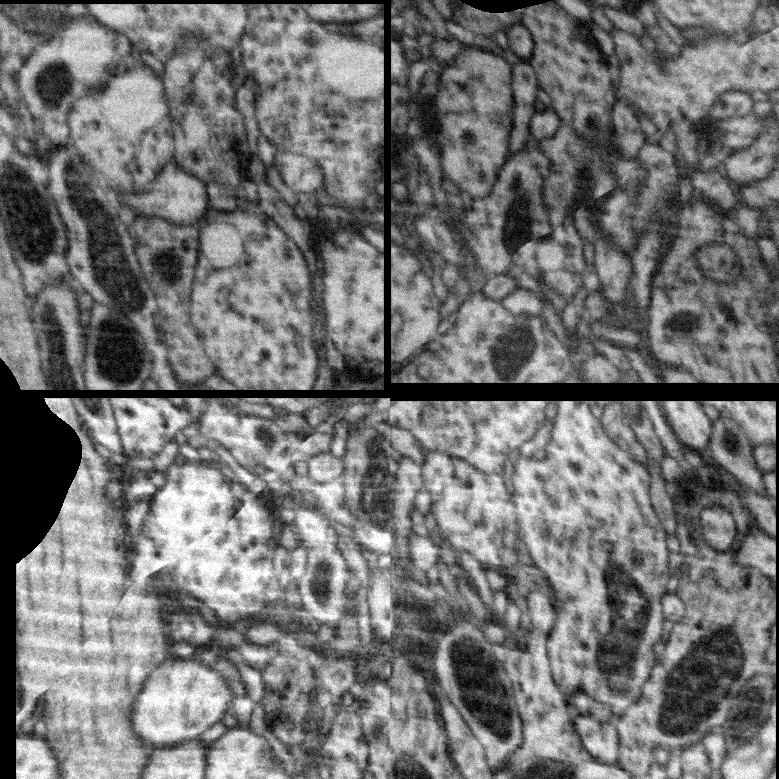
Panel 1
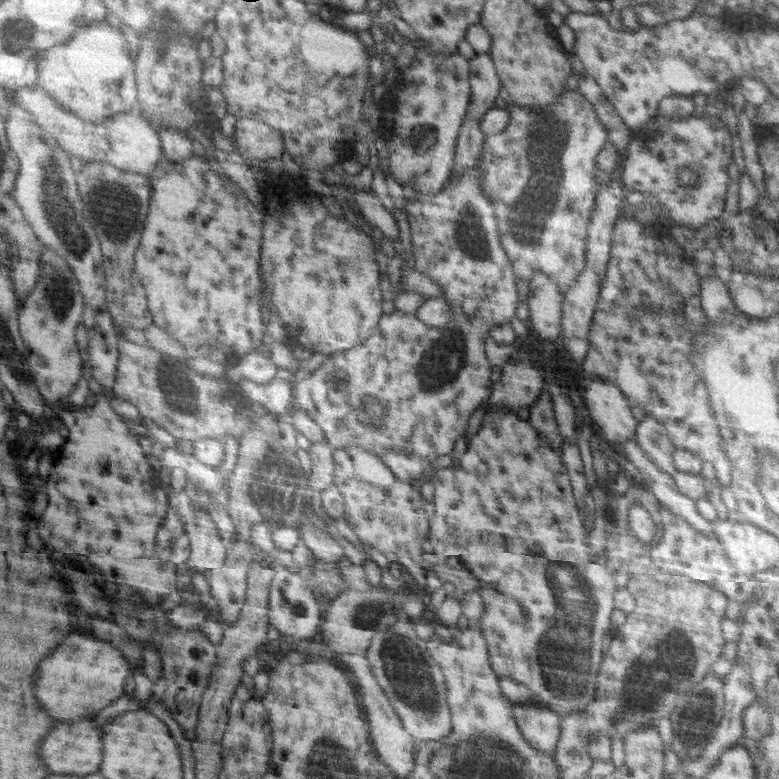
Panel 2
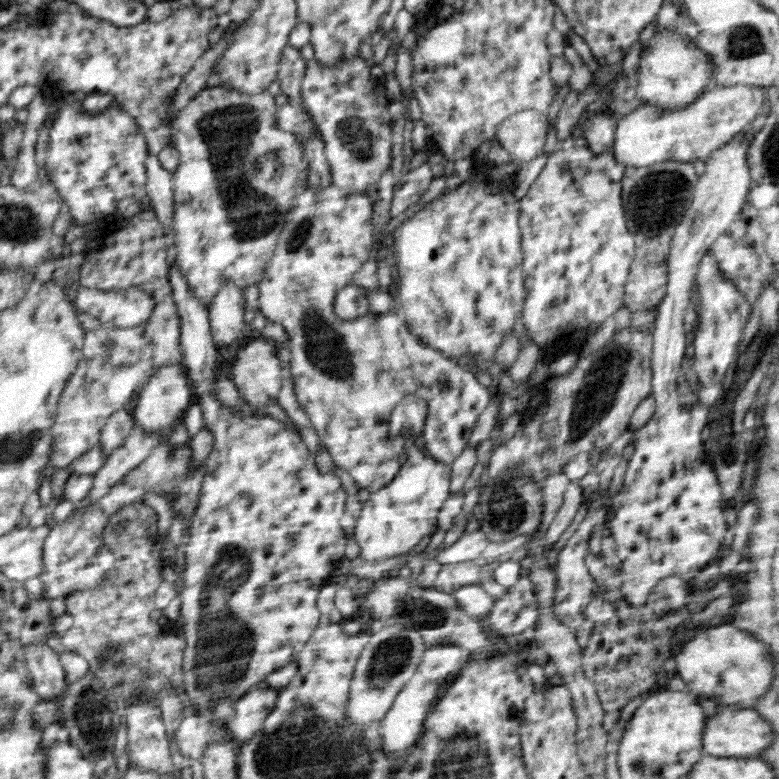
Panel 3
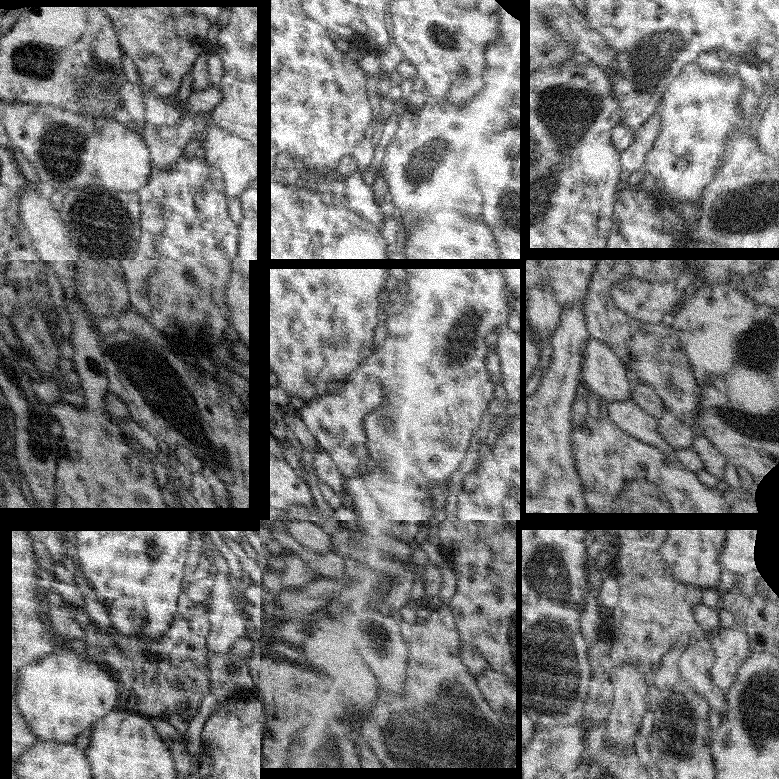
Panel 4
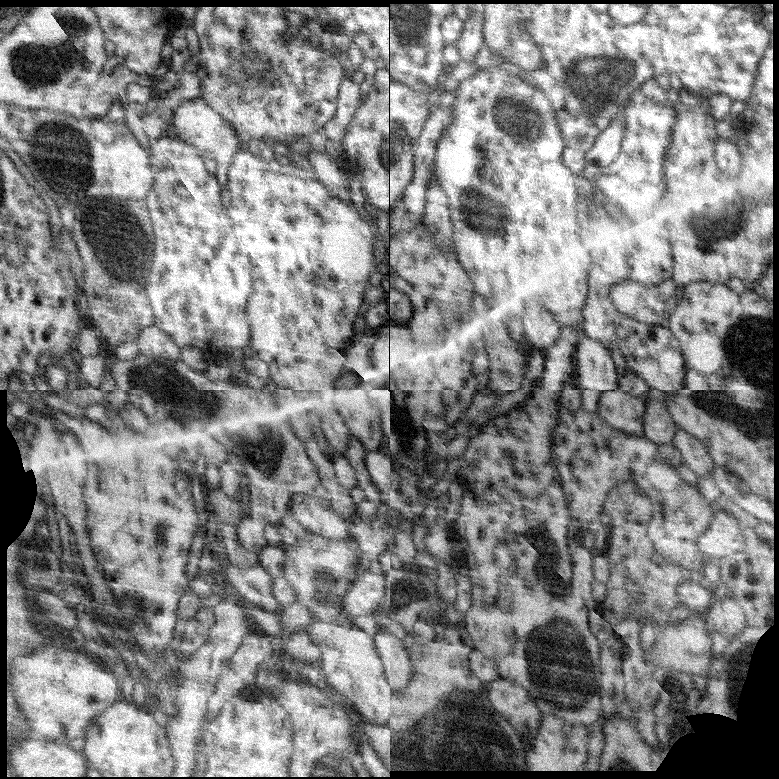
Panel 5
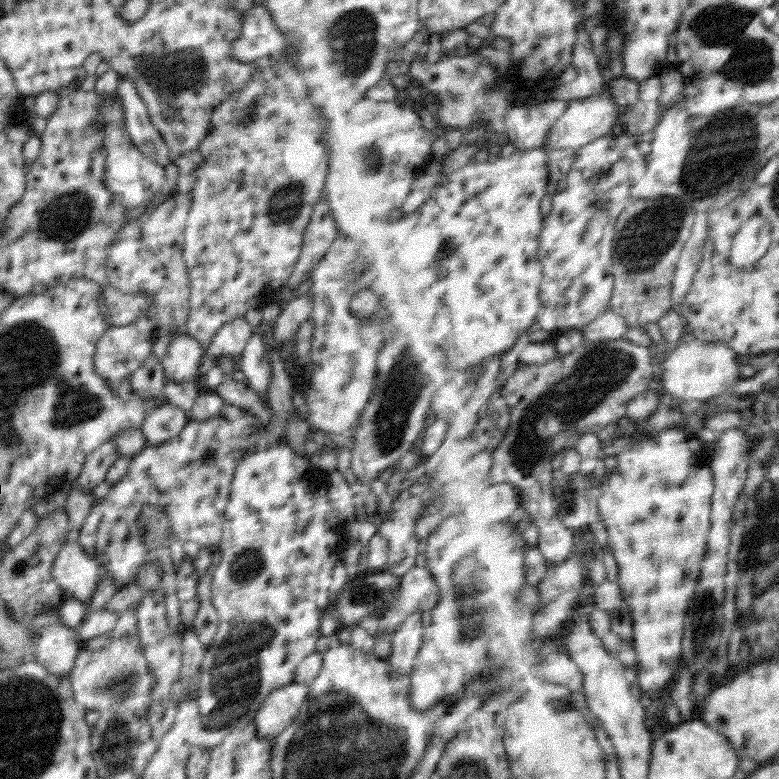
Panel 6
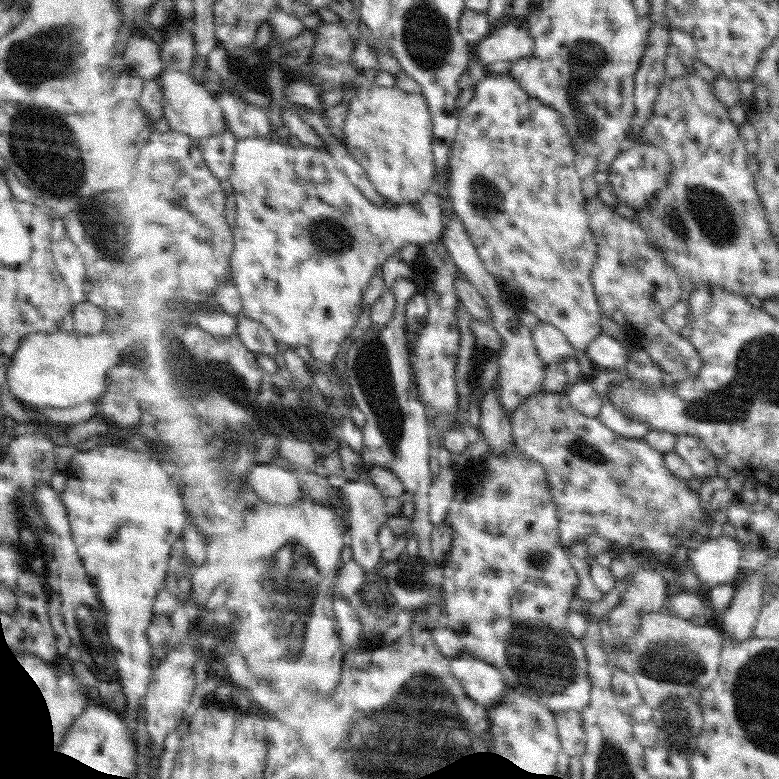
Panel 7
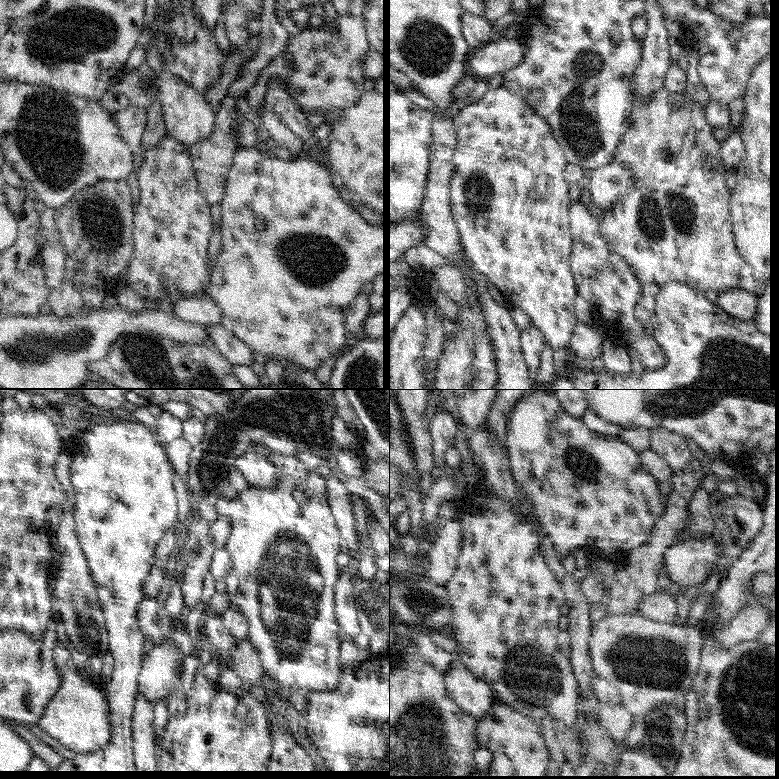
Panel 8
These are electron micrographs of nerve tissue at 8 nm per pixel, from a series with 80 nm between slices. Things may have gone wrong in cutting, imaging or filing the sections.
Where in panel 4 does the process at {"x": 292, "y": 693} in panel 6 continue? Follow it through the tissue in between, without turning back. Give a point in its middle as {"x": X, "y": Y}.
{"x": 500, "y": 695}

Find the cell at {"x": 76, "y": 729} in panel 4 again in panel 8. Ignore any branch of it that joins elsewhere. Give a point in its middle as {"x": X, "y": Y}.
{"x": 17, "y": 678}

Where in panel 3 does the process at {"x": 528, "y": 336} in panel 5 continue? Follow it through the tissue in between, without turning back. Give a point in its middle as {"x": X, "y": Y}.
{"x": 226, "y": 312}

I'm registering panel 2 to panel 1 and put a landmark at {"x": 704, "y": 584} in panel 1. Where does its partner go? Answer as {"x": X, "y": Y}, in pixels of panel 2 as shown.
{"x": 653, "y": 580}

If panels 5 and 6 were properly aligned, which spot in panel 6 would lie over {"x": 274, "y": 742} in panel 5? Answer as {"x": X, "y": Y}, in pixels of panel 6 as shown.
{"x": 528, "y": 739}

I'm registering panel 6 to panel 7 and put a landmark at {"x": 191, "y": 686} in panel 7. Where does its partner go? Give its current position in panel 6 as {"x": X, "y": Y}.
{"x": 590, "y": 690}

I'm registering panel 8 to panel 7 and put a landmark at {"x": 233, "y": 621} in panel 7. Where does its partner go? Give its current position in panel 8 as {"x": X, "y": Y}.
{"x": 228, "y": 599}

